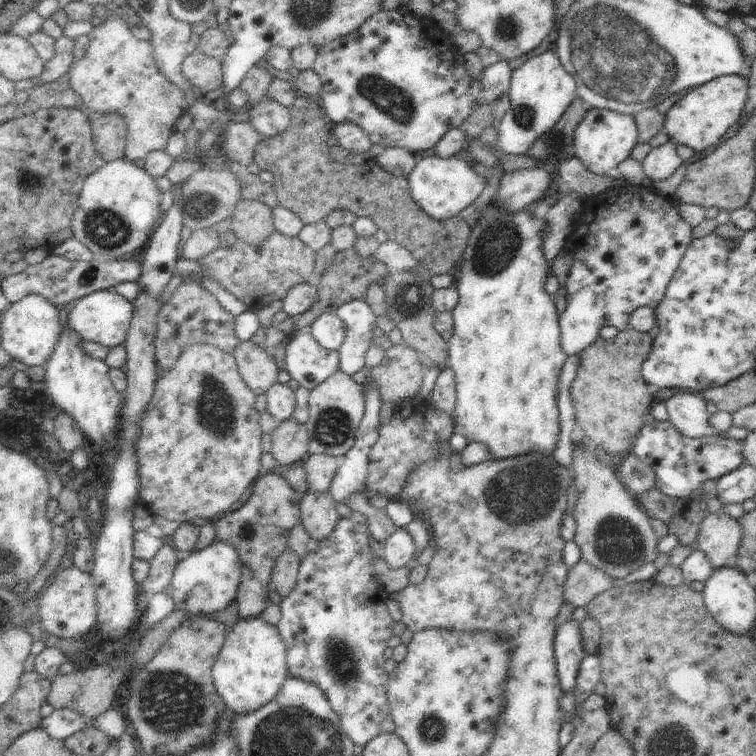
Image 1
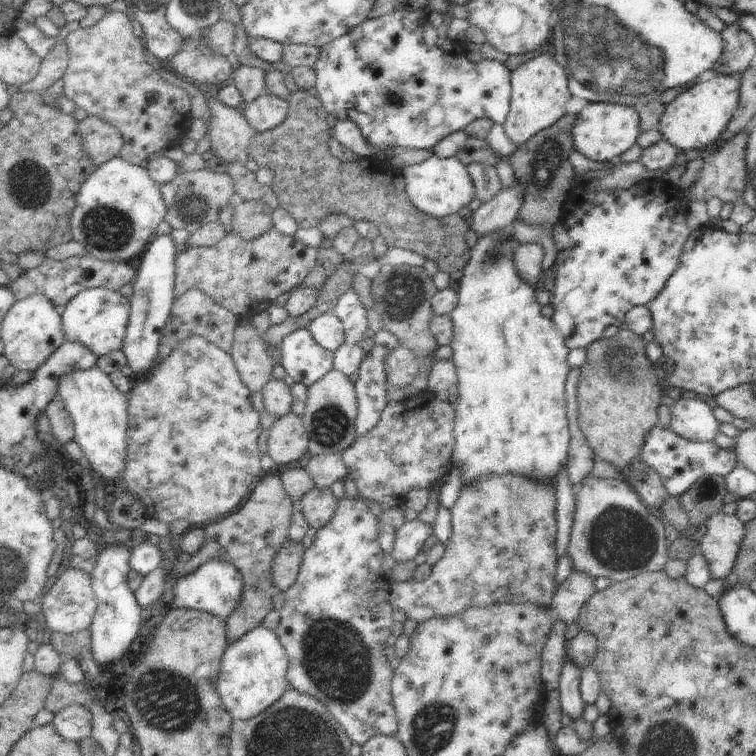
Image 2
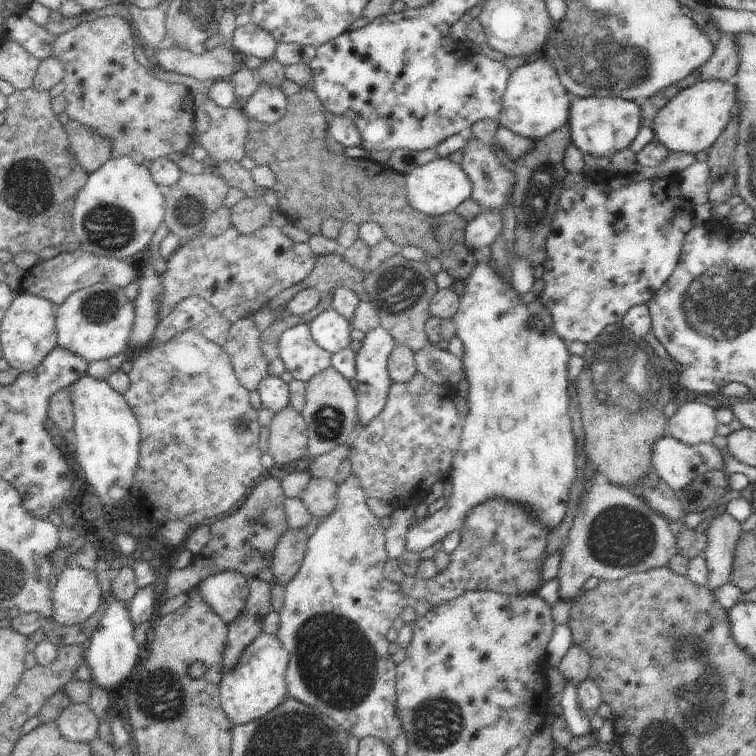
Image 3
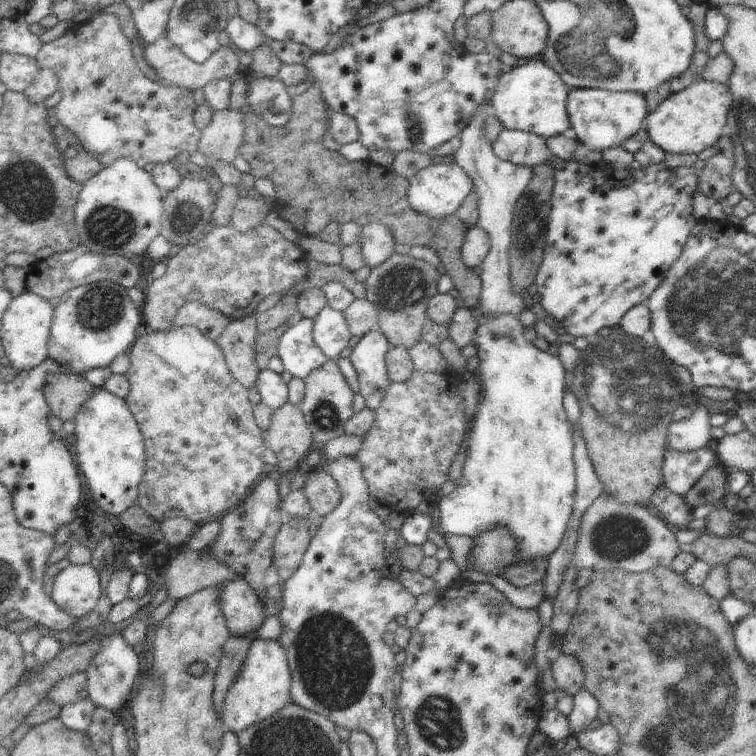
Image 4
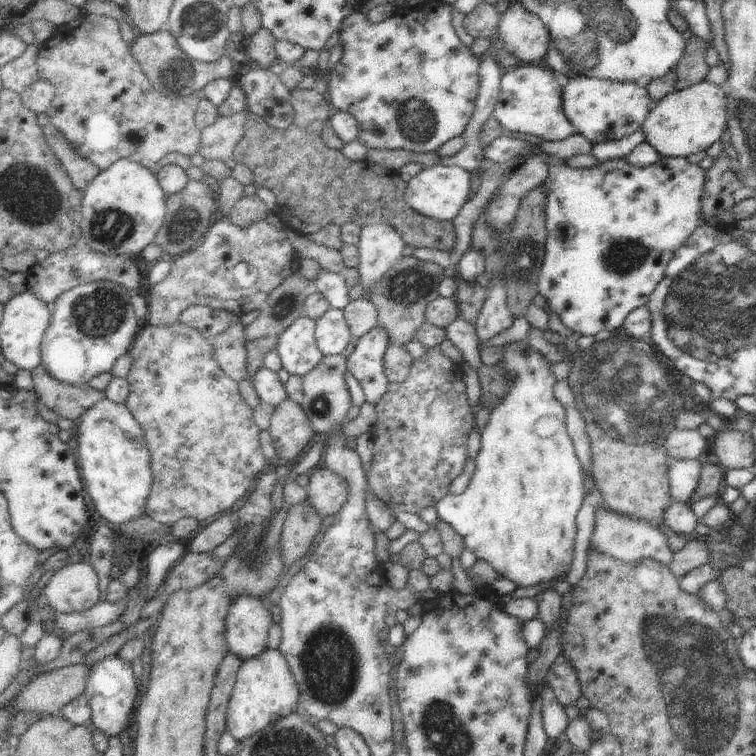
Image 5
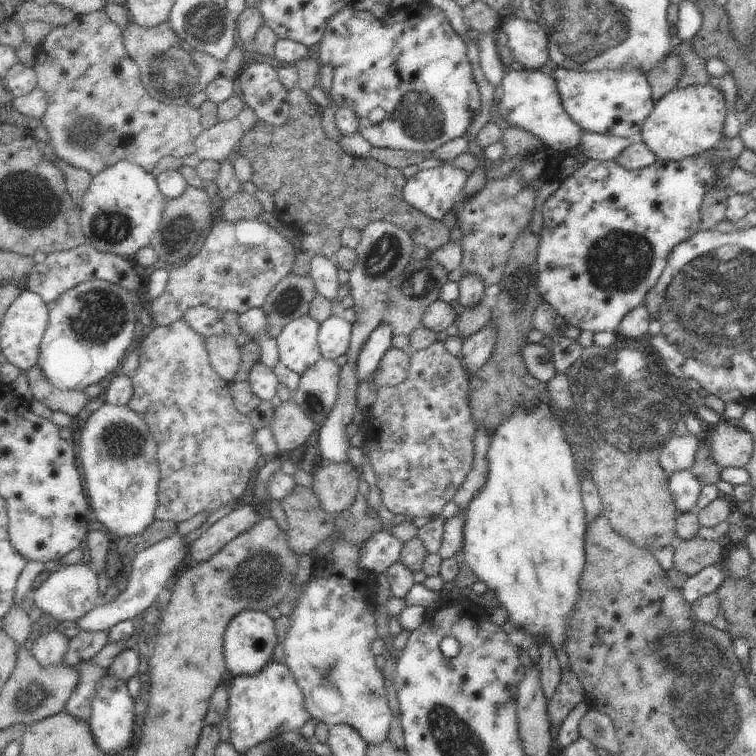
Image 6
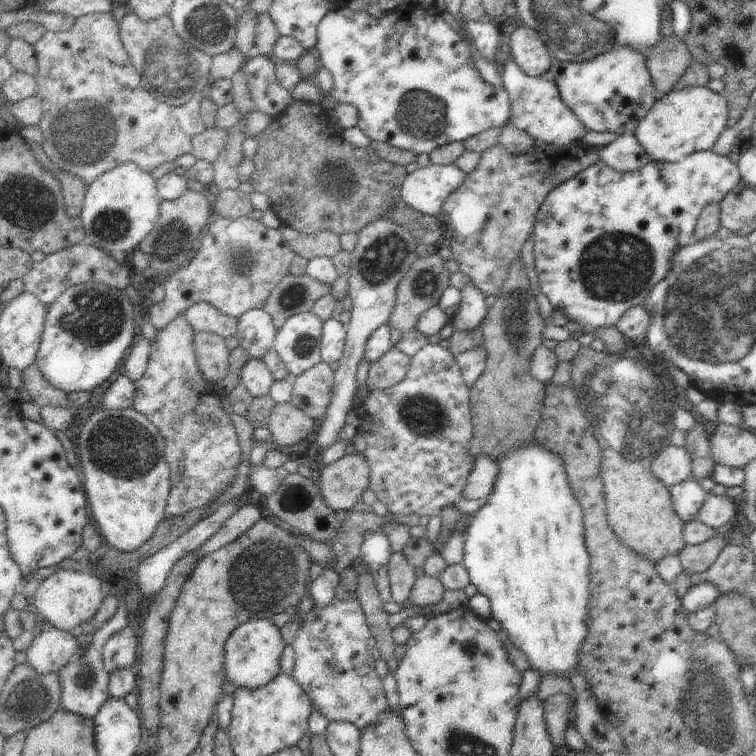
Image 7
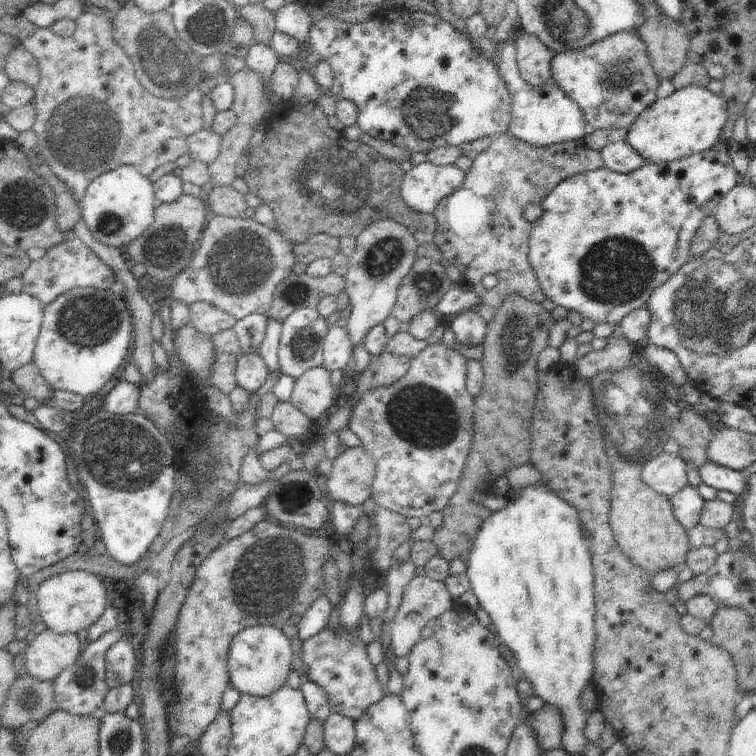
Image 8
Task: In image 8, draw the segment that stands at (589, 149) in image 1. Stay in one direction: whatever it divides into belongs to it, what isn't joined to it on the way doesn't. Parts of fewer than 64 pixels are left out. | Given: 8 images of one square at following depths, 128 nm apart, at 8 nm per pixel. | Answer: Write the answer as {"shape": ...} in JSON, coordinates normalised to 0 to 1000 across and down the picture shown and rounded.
{"shape":[[[824,40],[774,65],[751,65],[734,70],[729,82],[729,107],[757,130],[779,167],[832,171],[857,140],[869,135],[868,116],[873,103],[864,91],[856,58],[841,40]]]}

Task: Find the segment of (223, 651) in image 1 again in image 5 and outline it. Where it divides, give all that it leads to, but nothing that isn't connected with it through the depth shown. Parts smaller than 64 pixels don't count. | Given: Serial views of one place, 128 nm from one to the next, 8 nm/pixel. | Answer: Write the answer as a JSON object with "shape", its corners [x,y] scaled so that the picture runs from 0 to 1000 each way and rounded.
{"shape":[[[353,857],[347,865],[323,874],[313,889],[302,930],[298,966],[317,984],[335,971],[365,959],[396,934],[396,910],[370,860]]]}

